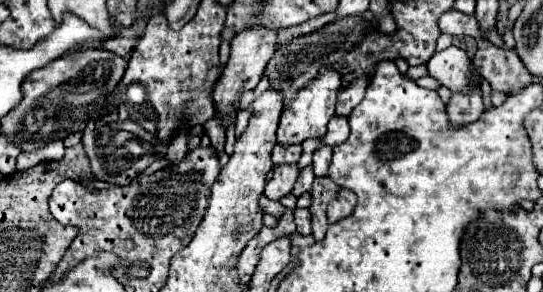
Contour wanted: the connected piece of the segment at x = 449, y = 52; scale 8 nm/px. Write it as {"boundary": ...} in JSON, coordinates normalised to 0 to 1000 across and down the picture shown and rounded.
{"boundary":[[[829,158],[814,178],[803,178],[788,205],[788,253],[803,267],[814,295],[829,301],[832,315],[862,315],[869,288],[884,295],[884,274],[873,274],[869,233],[862,233],[866,199],[851,164]]]}

